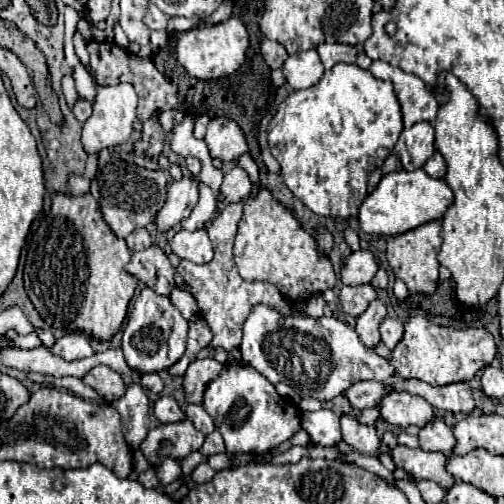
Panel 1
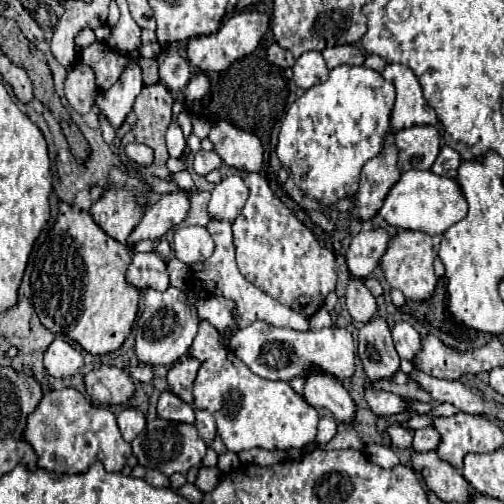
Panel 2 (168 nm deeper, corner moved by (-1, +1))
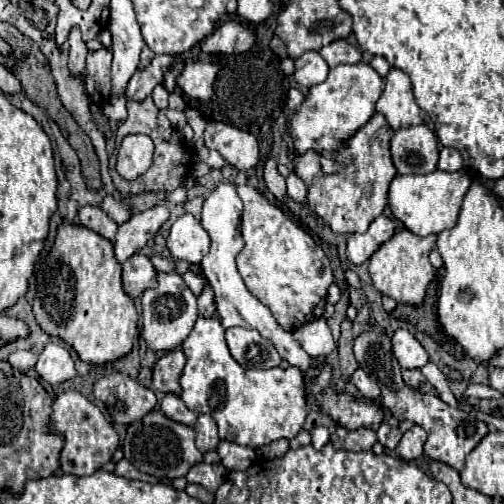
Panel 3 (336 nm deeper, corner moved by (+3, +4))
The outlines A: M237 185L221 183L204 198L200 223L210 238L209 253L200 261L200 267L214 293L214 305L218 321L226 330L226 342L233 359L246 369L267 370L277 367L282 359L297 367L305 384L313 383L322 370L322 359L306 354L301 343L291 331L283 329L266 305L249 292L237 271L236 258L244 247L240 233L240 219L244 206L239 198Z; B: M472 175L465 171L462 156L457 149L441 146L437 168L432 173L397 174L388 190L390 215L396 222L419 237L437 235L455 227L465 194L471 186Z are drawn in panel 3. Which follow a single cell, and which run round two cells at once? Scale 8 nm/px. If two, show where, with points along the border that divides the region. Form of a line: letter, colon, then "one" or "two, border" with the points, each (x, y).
A: two, border (226, 330), (236, 325), (256, 329), (272, 344), (282, 358)
B: two, border (463, 168), (453, 171), (436, 170)

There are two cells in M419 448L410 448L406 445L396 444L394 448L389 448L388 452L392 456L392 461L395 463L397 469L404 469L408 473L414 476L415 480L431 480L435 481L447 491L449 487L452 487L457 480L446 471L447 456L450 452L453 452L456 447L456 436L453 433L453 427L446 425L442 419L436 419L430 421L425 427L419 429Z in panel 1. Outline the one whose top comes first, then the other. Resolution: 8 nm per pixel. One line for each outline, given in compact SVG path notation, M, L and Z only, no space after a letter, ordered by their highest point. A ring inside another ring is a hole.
M442 419L430 421L425 427L419 429L419 448L427 452L440 452L449 456L456 447L456 436L453 427L446 425Z
M399 444L389 448L388 452L396 468L408 471L415 480L435 481L444 491L457 481L446 471L447 455L444 453L427 452L422 448L410 448Z

